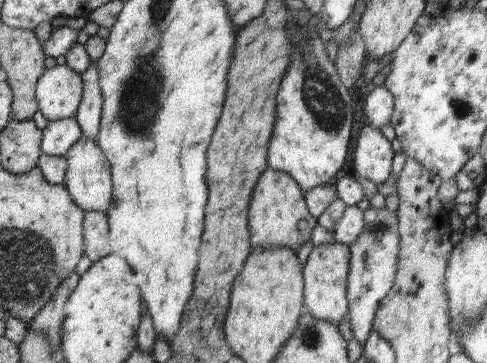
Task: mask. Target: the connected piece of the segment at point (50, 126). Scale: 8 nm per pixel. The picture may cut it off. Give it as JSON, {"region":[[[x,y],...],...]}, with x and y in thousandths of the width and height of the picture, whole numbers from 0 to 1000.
{"region":[[[152,322],[101,333],[86,364],[84,421],[113,433],[133,433],[133,424],[154,402],[154,391],[170,375]]]}

